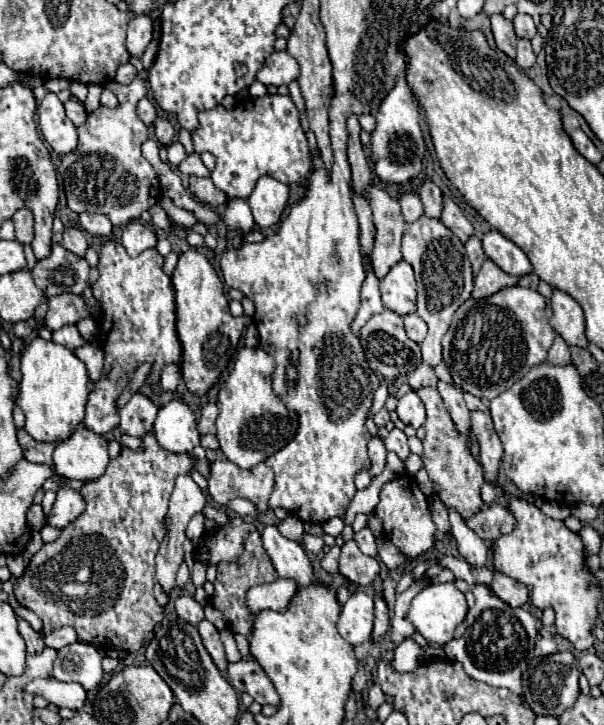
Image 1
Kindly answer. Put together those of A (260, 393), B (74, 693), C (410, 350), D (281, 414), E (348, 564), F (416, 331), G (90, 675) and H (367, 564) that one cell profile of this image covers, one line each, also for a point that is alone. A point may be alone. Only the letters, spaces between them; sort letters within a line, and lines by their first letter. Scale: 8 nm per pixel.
A D
B
C
E H
F
G

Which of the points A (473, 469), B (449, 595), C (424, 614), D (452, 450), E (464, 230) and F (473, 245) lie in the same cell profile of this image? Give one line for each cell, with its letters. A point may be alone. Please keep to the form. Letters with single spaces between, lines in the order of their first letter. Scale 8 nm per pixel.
A D
B C
E
F

